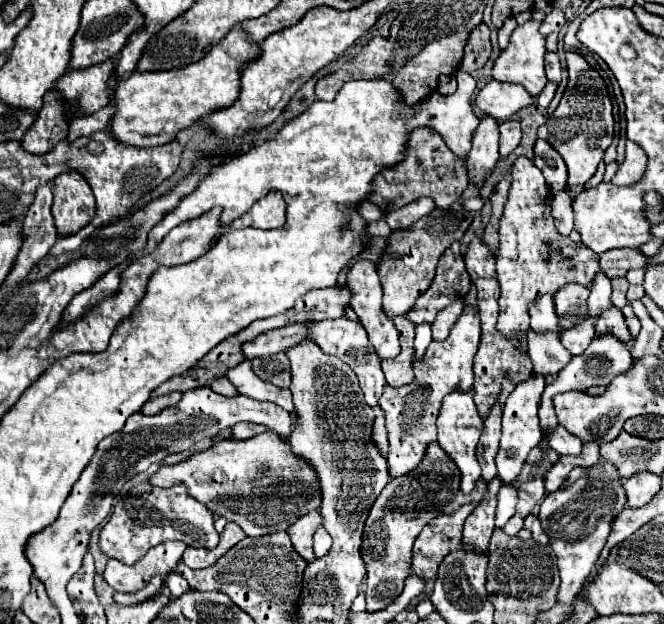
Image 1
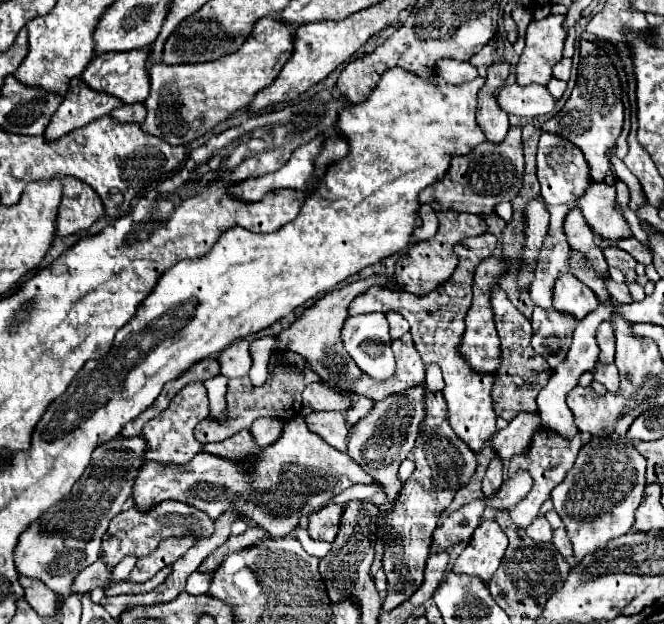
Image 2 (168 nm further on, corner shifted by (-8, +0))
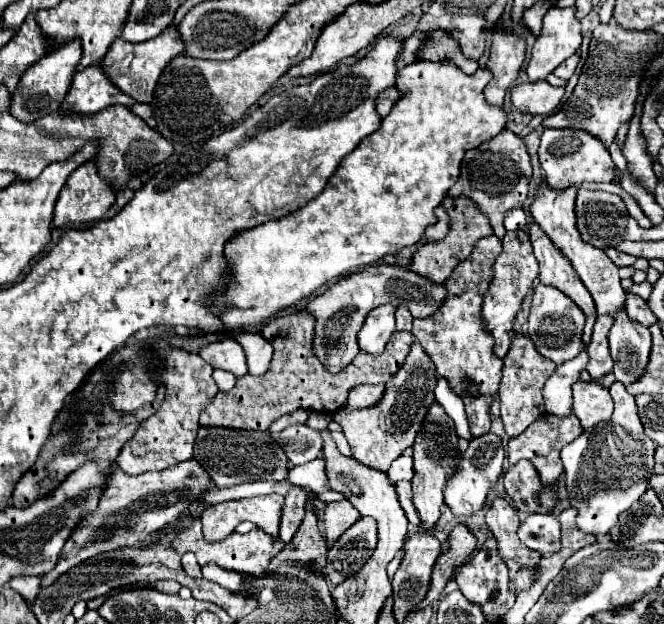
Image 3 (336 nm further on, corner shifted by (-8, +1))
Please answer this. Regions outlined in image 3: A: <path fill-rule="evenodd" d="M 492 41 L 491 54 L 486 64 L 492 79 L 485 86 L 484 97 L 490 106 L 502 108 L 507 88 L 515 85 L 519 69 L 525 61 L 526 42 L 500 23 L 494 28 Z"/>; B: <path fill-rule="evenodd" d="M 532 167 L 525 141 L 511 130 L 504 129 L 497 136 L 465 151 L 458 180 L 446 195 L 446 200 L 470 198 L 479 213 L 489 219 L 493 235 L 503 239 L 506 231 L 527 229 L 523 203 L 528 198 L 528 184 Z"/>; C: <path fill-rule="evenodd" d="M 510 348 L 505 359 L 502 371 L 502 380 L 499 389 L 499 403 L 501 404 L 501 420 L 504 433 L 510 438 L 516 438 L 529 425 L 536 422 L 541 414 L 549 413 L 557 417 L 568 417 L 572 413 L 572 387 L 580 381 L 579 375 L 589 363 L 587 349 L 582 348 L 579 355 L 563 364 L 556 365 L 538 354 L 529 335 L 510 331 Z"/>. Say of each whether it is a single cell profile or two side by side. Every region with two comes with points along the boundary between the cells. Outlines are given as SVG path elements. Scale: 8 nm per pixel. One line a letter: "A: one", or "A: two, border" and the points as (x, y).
A: one
B: two, border (521, 208), (513, 207), (504, 215), (503, 226), (506, 230)
C: two, border (557, 365), (541, 386), (541, 396), (546, 412)

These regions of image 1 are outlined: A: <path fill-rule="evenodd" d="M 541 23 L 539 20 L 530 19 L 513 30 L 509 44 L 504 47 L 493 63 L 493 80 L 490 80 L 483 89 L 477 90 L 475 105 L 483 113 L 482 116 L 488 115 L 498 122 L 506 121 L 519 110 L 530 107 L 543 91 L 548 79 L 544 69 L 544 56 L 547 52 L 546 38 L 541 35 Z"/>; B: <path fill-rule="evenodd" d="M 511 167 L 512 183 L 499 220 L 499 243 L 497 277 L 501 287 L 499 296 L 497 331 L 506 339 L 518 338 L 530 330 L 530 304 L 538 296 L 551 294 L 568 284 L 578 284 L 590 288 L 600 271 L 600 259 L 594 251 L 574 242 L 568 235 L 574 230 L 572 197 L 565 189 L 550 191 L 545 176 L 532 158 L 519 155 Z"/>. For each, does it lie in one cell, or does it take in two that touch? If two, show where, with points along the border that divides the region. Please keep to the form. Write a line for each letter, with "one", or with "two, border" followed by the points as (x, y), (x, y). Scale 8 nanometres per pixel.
A: two, border (493, 80), (520, 84), (534, 98)
B: two, border (554, 192), (550, 203), (553, 224), (562, 234), (567, 236)

